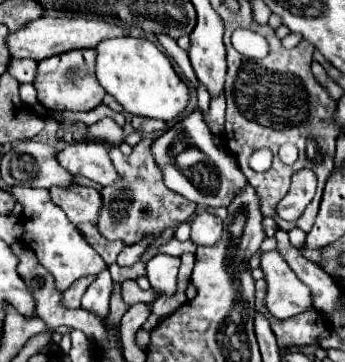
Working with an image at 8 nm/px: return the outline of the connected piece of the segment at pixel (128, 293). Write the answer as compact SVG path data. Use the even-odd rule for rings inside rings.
M124 281L122 283L122 299L126 305L134 305L138 301L152 301L154 293L152 291L142 291L136 281Z

